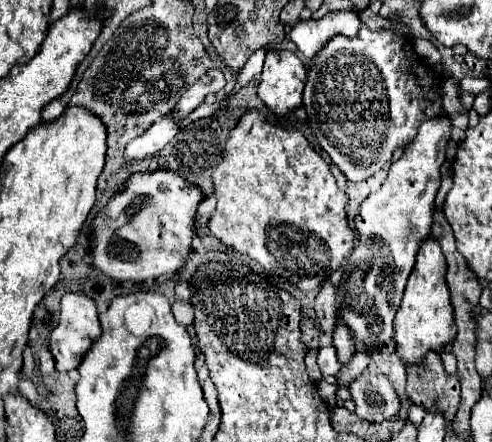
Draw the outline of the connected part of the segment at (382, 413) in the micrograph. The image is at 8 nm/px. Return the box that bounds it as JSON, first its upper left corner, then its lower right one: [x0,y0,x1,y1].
[348,371,400,423]

